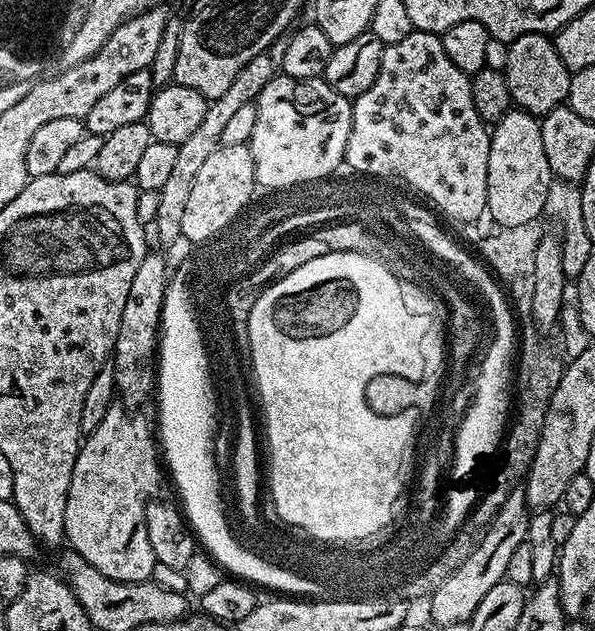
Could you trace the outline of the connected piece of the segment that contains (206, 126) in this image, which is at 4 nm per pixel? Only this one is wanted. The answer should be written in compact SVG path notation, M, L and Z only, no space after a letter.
M263 54L252 58L252 62L248 62L244 66L244 70L240 70L240 74L236 74L236 78L232 80L232 86L228 86L228 90L224 90L224 94L220 94L220 98L207 103L206 113L200 126L196 126L196 131L190 137L184 138L184 142L178 145L176 163L170 177L166 179L164 186L158 192L159 208L156 224L158 224L158 236L164 243L174 244L180 240L184 222L184 206L188 206L188 194L192 194L192 182L196 182L196 174L200 174L201 168L204 167L204 161L222 144L224 125L232 119L233 112L240 106L257 101L264 85L274 79L275 75L275 57L273 60L270 54Z

